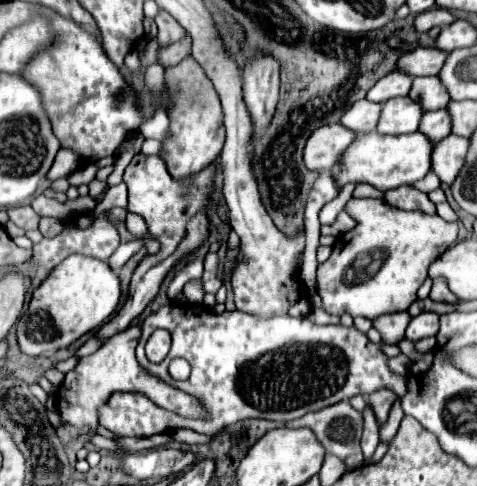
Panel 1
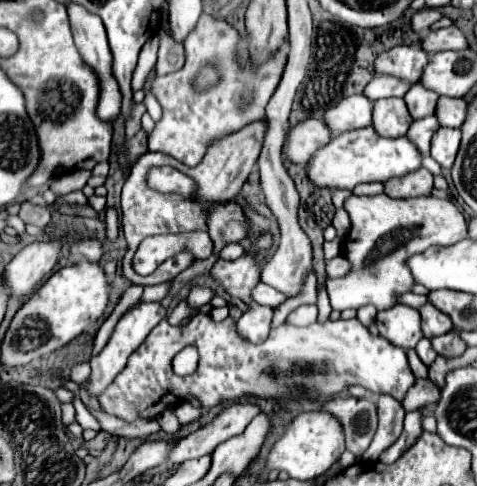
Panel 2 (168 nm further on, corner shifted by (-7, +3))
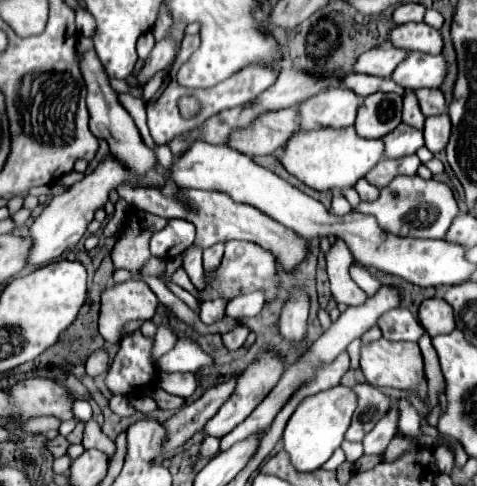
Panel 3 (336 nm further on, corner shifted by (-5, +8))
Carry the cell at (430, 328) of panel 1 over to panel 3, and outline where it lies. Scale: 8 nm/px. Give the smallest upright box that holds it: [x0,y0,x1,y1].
[419,298,455,338]

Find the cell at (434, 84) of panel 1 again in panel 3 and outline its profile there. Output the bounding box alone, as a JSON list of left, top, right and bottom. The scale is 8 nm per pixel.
[403,90,425,130]

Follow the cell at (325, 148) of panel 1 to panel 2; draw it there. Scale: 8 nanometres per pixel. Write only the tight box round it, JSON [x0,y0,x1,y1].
[283,119,331,165]

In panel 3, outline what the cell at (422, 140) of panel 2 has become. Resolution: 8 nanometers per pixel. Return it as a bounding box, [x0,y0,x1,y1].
[383,124,423,158]

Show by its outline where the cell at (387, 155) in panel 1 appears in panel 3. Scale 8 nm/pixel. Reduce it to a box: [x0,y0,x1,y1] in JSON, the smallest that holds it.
[279,128,385,190]

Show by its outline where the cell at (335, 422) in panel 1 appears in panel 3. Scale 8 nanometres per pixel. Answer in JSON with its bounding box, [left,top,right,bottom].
[347,384,391,442]

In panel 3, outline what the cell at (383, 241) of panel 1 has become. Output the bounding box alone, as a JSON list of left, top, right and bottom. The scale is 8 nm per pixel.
[355,176,459,238]

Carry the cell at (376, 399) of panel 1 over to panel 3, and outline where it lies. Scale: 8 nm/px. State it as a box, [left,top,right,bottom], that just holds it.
[363,406,399,456]

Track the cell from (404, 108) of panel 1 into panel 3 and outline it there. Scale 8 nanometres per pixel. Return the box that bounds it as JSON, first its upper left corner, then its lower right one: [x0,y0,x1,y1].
[357,92,403,138]

